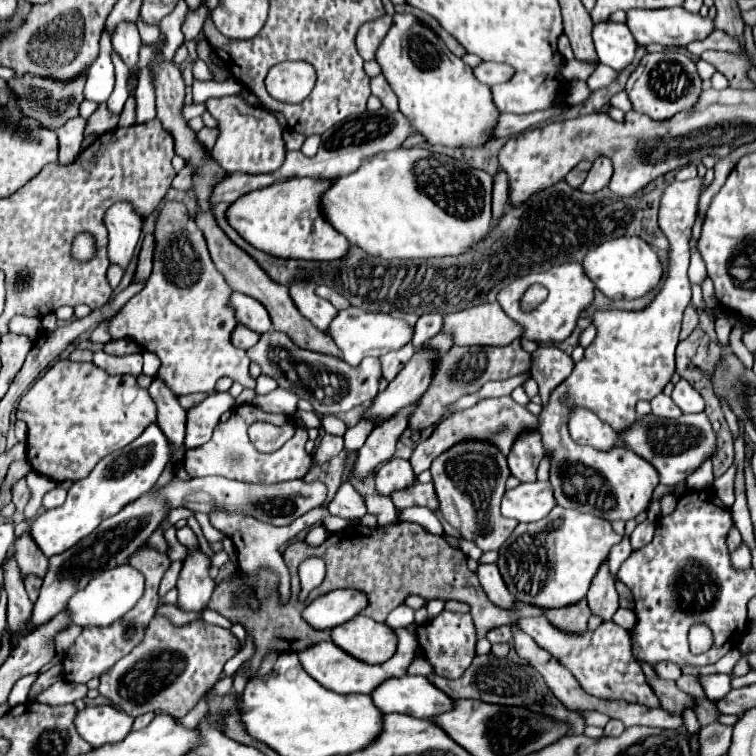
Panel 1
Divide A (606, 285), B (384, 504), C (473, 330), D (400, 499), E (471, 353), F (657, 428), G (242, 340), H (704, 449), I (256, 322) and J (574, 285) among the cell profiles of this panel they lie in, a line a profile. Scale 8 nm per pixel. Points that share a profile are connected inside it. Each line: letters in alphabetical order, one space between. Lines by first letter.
A
B
C
D
E
F H
G
I
J

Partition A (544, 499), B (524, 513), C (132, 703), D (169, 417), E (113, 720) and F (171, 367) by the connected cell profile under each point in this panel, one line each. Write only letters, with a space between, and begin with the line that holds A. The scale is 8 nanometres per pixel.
A B
C
D
E
F

